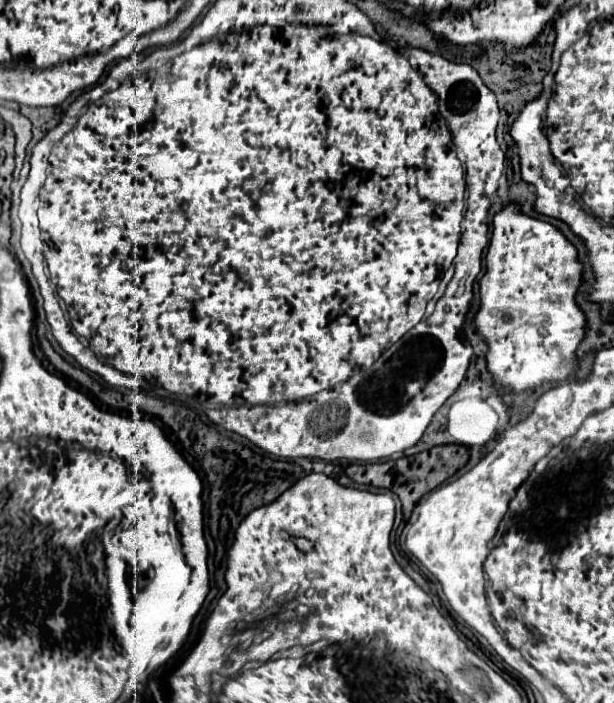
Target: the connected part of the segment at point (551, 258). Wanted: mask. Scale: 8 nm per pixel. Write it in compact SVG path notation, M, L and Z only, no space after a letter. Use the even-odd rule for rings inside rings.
M515 204L505 206L492 220L492 234L487 247L486 273L479 280L481 308L475 316L477 332L487 340L487 368L495 386L523 392L543 380L563 380L577 366L575 350L583 340L585 316L575 304L575 292L581 284L581 264L577 250L567 238L547 222L523 216Z

